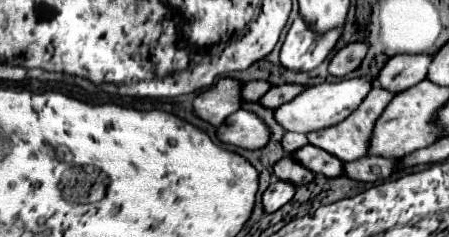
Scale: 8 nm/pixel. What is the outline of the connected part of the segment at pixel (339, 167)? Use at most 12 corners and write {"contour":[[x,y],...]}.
{"contour":[[304,145],[292,155],[314,173],[340,177],[344,163],[320,147]]}

